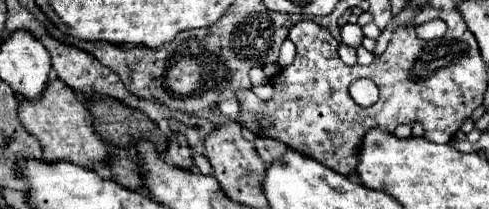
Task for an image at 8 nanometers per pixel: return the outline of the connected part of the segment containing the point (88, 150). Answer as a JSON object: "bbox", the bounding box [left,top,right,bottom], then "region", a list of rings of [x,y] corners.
{"bbox":[19,79,109,169],"region":[[[59,79],[49,81],[39,101],[27,101],[19,97],[19,119],[29,129],[29,133],[39,139],[45,161],[51,161],[51,163],[69,161],[85,169],[93,169],[95,165],[107,163],[109,159],[109,147],[95,133],[93,117],[89,109],[85,107],[83,101],[77,99],[75,91],[63,85],[63,81]]]}

